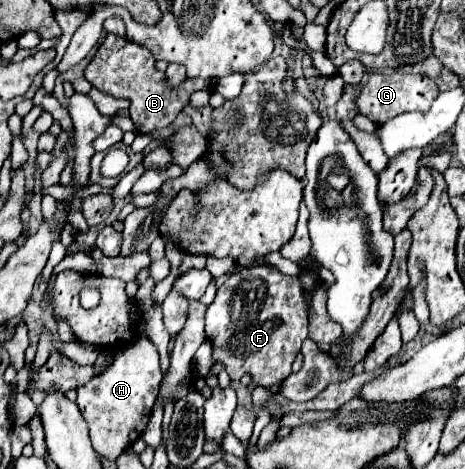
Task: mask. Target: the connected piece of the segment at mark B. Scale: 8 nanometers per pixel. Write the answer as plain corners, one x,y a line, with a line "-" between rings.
111,33
105,37
101,47
97,49
91,63
85,67
83,77
95,89
99,89
111,97
129,99
131,101
129,115
139,133
155,133
157,129
167,127
177,117
177,113
189,103
189,95
193,91
211,89
211,81
191,81
191,79
185,79
179,87
169,87
167,75
163,71
155,69
155,59
145,47
141,47
125,37
115,37

